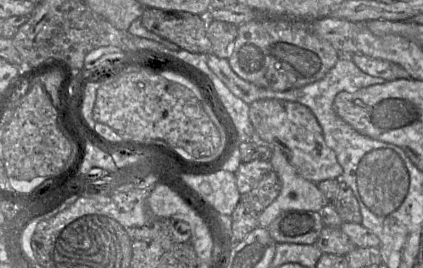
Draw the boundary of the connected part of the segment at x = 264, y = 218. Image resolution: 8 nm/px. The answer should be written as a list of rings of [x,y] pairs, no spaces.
[[[272,147],[270,159],[273,171],[281,183],[276,199],[258,214],[258,226],[267,228],[284,211],[310,210],[319,212],[328,203],[328,199],[318,185],[300,176],[279,147]]]

